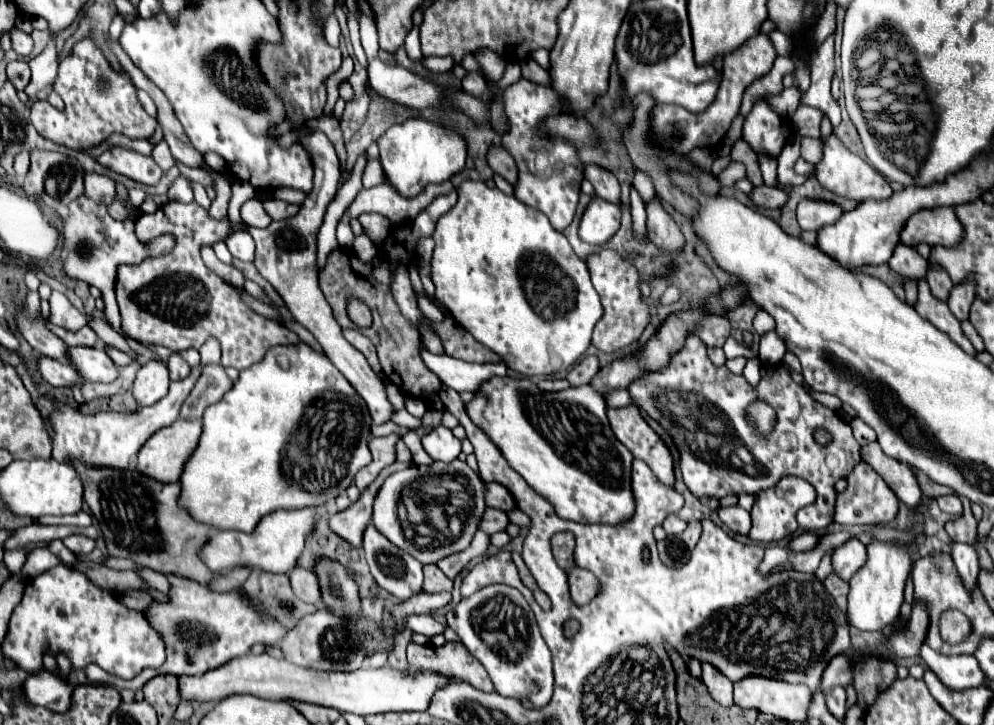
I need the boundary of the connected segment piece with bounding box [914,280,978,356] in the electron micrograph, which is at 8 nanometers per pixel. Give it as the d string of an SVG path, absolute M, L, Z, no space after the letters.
M924 280L918 282L918 302L916 302L916 312L926 318L928 322L932 322L938 330L946 332L964 352L968 352L970 356L976 356L978 352L974 350L974 346L964 338L962 330L960 330L960 322L952 316L952 312L948 310L946 302L938 300L932 296L928 284Z

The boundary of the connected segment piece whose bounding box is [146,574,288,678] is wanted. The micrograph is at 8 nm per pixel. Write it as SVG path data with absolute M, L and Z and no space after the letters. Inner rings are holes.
M170 574L168 580L172 584L170 602L156 602L150 610L146 610L148 622L152 622L166 638L168 654L166 662L158 670L148 670L150 678L156 674L198 676L226 664L232 658L244 656L256 642L278 644L278 638L288 632L284 624L266 614L242 588L218 594L182 576Z

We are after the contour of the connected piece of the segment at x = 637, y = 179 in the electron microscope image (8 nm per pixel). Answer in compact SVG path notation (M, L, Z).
M632 166L632 170L634 170L634 188L640 192L640 196L642 196L642 200L644 202L648 202L652 196L654 196L654 190L652 190L652 178L646 174L646 172L642 172L640 168L636 168L636 166Z

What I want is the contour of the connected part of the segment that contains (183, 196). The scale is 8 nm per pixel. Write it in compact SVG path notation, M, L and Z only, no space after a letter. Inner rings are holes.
M178 176L170 190L168 190L168 200L170 202L192 202L194 200L194 190L192 190L192 180L186 176Z

